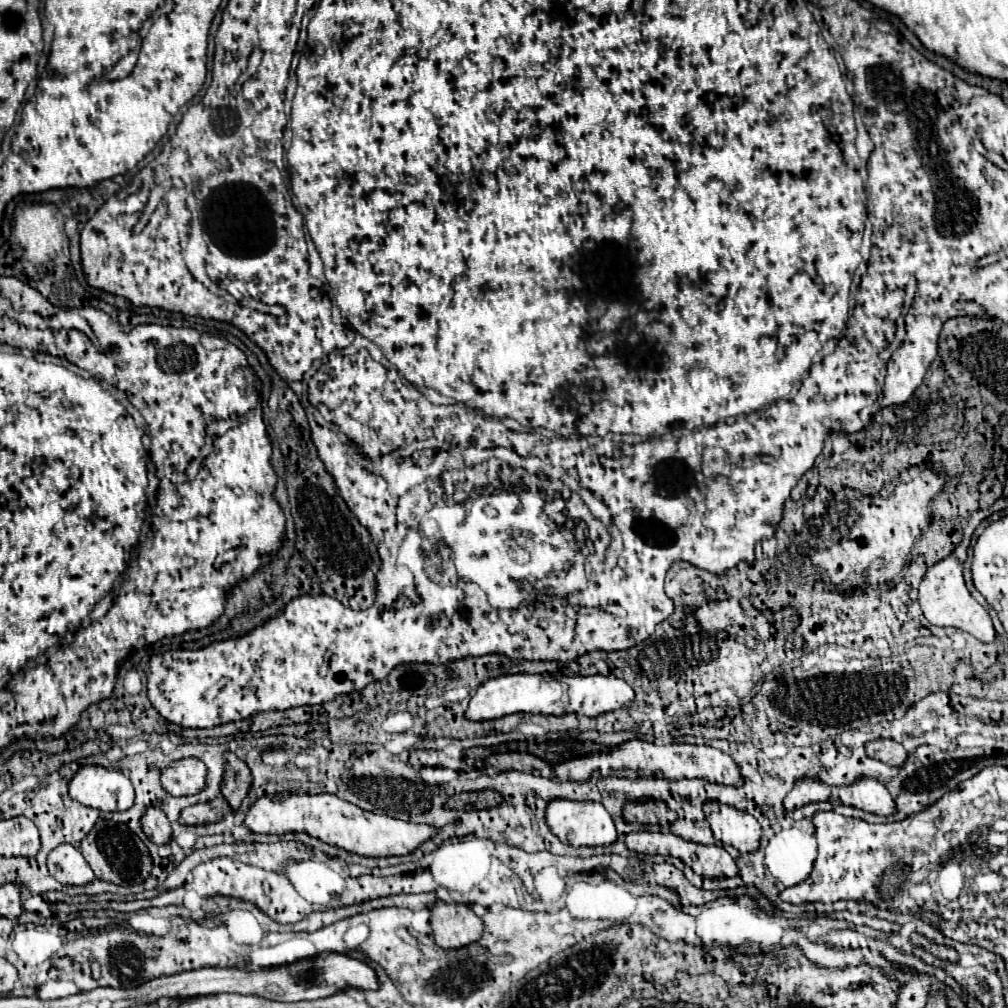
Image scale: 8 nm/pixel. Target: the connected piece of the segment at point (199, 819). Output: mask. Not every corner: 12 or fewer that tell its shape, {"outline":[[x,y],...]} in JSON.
{"outline":[[227,800],[185,808],[179,822],[185,826],[221,822],[229,812]]}

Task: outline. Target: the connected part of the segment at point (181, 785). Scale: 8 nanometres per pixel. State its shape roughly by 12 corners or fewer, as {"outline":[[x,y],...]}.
{"outline":[[197,758],[163,770],[171,796],[193,796],[207,786],[207,768]]}

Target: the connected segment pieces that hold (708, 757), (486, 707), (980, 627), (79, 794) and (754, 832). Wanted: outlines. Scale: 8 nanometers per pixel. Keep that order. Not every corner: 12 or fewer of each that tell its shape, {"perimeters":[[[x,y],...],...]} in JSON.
{"perimeters":[[[631,740],[555,766],[559,780],[701,778],[743,786],[711,746]],[[509,674],[487,680],[467,720],[517,712],[601,716],[627,706],[615,676]],[[953,554],[919,586],[923,616],[935,626],[995,638],[991,616],[967,590]],[[83,766],[69,796],[121,812],[135,800],[131,780],[113,768]],[[705,802],[719,842],[739,852],[759,848],[761,826],[751,814]]]}

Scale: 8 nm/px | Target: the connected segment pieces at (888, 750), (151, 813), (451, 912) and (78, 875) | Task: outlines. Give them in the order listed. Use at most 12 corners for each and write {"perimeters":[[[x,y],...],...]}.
{"perimeters":[[[889,738],[867,742],[867,756],[903,766],[905,748]],[[159,808],[143,814],[143,832],[155,844],[171,840],[171,822]],[[437,902],[433,940],[445,950],[477,942],[481,920],[467,904]],[[57,846],[47,856],[49,874],[63,886],[95,880],[75,846]]]}

